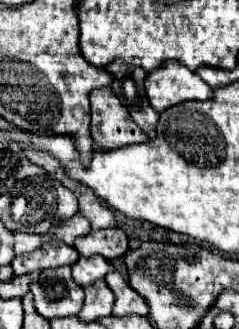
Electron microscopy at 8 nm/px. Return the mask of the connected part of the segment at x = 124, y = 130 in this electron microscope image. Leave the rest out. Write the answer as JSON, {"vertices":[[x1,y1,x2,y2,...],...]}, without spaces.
{"vertices":[[110,87,94,89,90,95,92,105,92,139,96,149,120,149,126,145,144,143,148,137,134,125,128,109,118,101]]}

